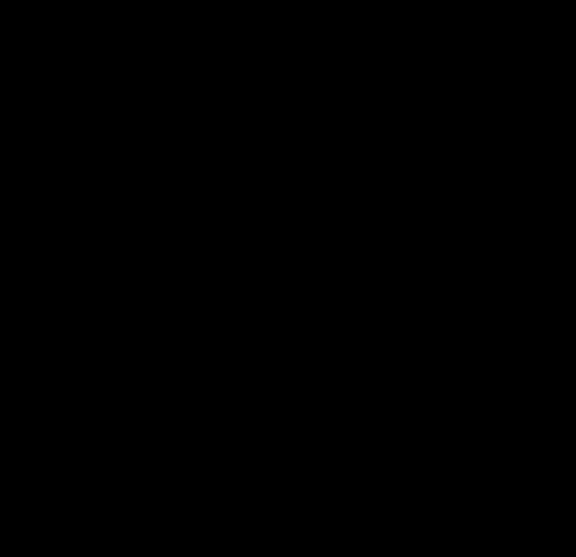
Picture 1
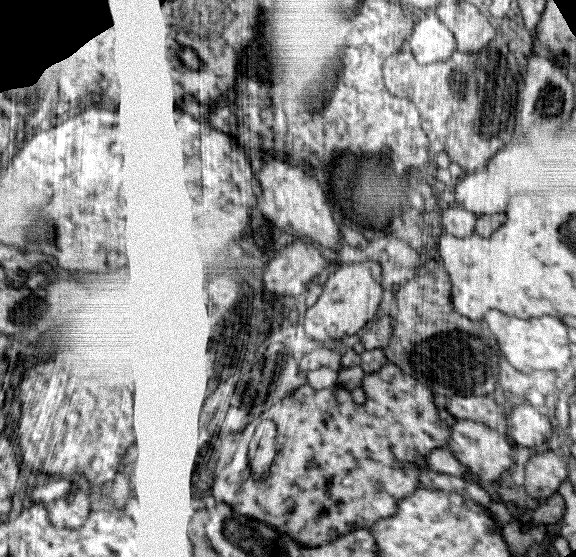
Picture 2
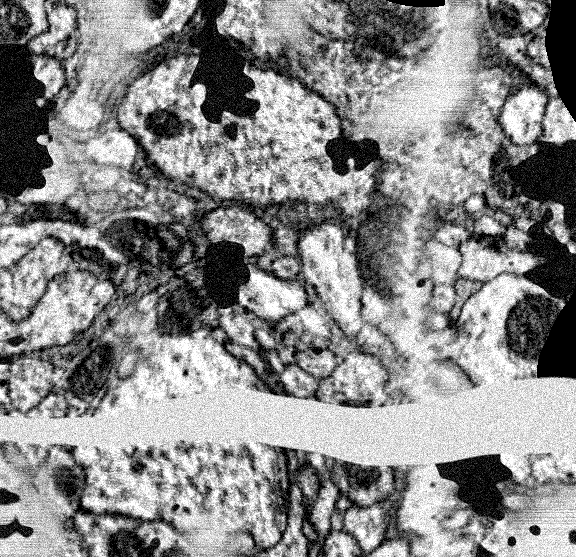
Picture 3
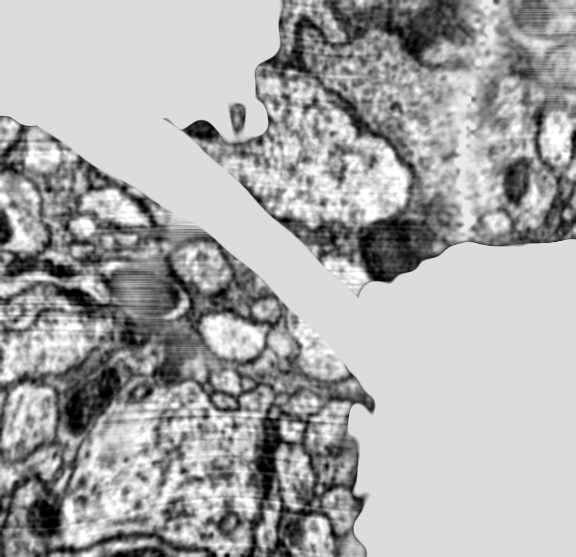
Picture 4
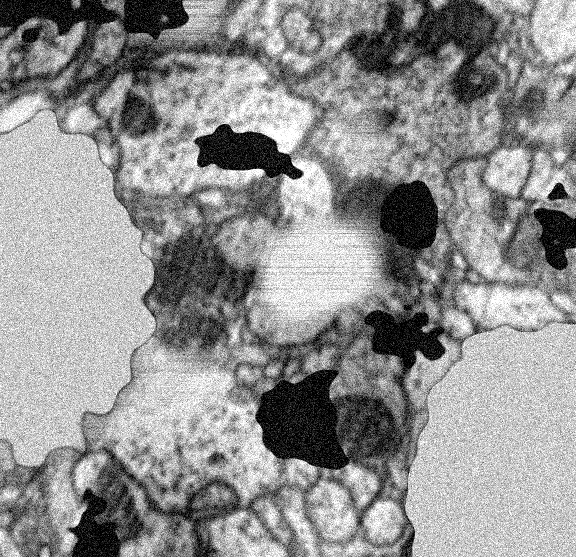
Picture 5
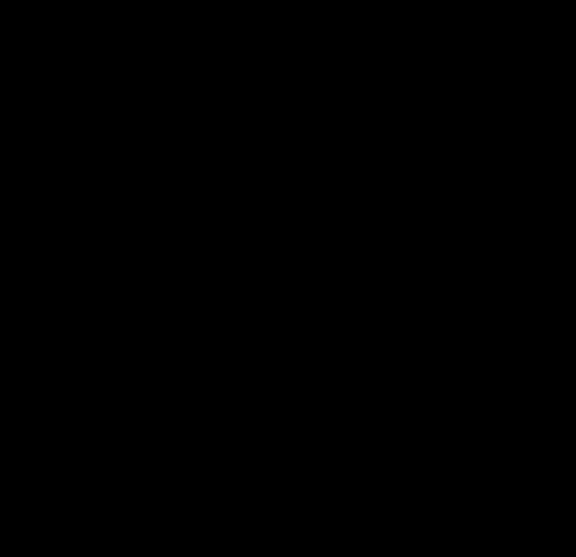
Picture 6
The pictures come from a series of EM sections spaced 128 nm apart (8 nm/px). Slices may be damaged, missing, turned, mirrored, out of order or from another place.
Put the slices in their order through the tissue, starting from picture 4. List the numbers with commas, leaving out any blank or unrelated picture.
4, 3, 5, 2

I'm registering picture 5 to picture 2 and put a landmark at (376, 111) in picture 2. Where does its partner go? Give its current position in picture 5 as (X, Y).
(423, 171)

